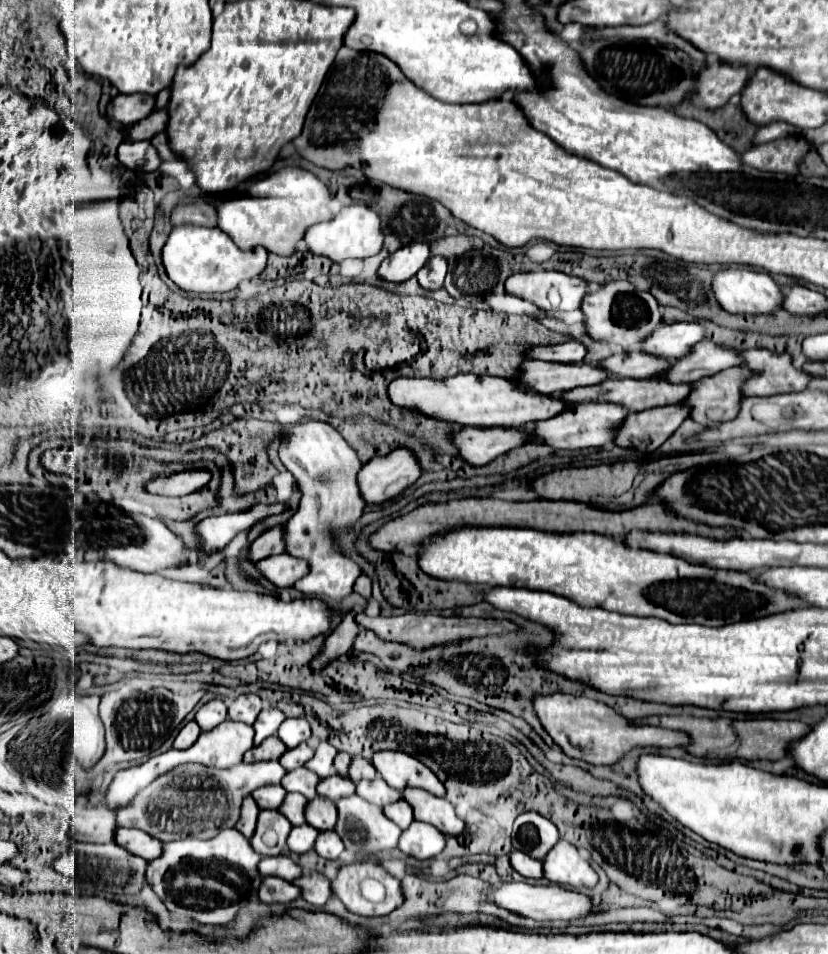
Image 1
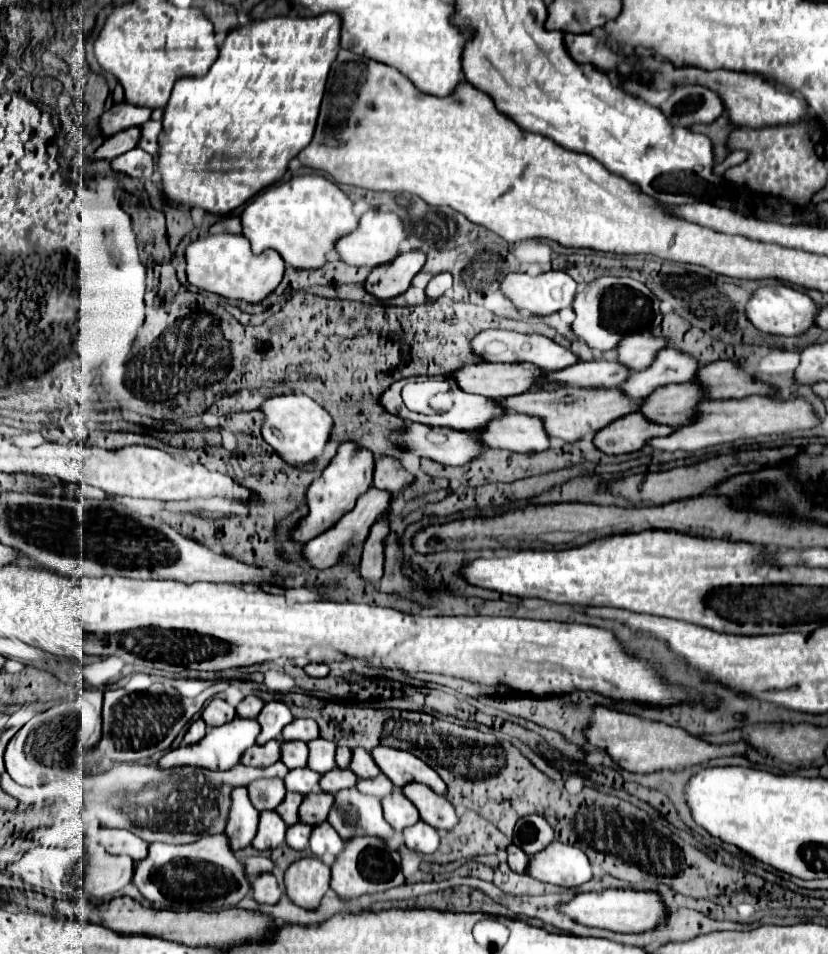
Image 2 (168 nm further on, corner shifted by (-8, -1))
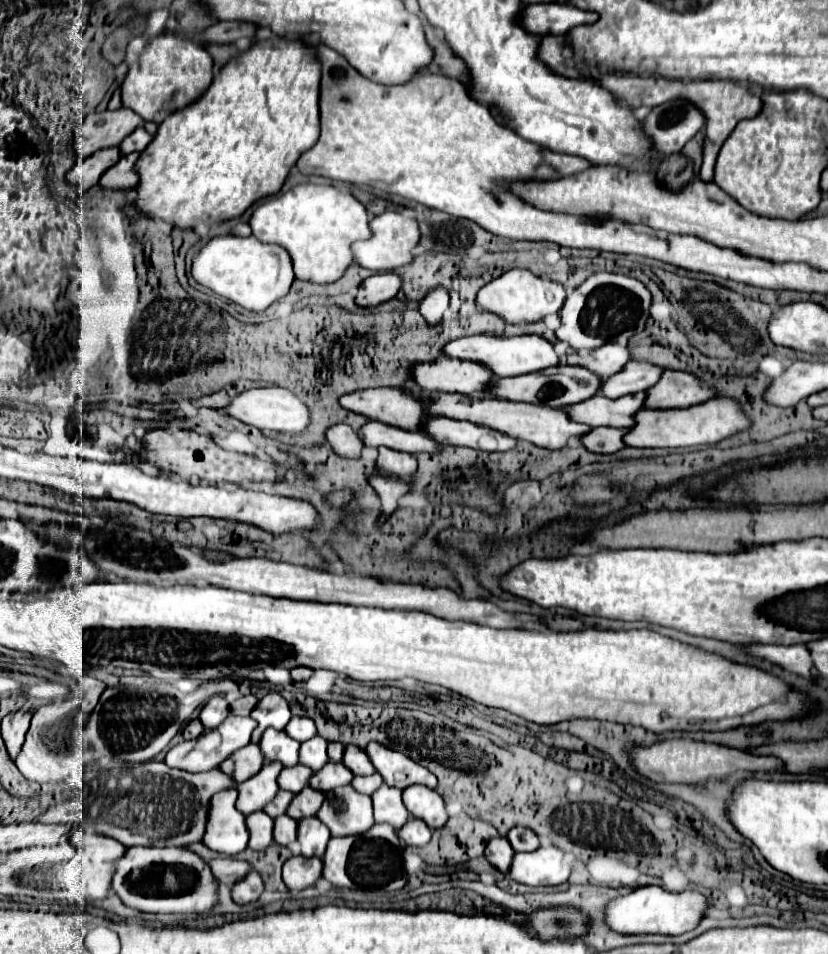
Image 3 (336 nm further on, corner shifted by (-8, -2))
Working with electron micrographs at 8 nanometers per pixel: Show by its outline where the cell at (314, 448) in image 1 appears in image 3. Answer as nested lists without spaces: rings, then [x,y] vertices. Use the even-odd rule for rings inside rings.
[[[273,386],[273,388],[253,388],[253,390],[241,392],[235,398],[231,398],[225,412],[229,416],[249,424],[249,426],[259,428],[259,430],[267,428],[267,430],[275,430],[275,432],[301,434],[311,424],[311,412],[309,412],[307,404],[301,402],[293,392],[289,392],[285,388],[277,388],[277,386]]]

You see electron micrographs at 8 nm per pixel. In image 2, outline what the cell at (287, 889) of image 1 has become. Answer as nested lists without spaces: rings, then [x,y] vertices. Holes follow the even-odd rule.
[[[265,873],[265,875],[259,875],[255,881],[253,881],[253,899],[257,903],[277,903],[281,897],[281,891],[277,887],[277,881],[271,873]]]

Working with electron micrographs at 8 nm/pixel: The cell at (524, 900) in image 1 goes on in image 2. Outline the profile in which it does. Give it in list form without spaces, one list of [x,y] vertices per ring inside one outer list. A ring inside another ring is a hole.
[[[605,889],[599,893],[579,893],[573,901],[561,905],[561,911],[577,923],[609,929],[615,933],[651,931],[653,927],[665,925],[669,915],[667,905],[657,891],[639,891],[639,889]]]

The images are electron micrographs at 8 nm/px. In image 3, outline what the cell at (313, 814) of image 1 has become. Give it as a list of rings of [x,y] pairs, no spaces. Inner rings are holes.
[[[305,788],[305,792],[299,792],[293,798],[293,804],[289,804],[289,812],[287,816],[295,818],[295,820],[303,820],[303,818],[311,818],[319,812],[321,804],[325,800],[325,794],[315,790],[315,788]]]

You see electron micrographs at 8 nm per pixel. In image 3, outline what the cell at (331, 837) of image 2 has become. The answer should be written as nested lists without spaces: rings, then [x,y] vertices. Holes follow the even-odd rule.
[[[309,818],[309,820],[299,820],[299,830],[297,830],[297,840],[301,844],[301,854],[311,858],[323,858],[327,842],[331,834],[325,824],[321,824],[319,818]]]

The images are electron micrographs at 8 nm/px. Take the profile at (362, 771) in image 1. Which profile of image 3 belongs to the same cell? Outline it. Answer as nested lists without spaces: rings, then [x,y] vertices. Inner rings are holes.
[[[345,746],[343,764],[345,764],[355,776],[371,776],[371,774],[375,774],[375,768],[373,768],[367,752],[361,750],[361,748],[357,748],[357,746]]]

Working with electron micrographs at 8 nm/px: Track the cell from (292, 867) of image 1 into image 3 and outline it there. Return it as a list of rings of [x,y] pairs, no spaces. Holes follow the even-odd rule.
[[[217,858],[217,860],[211,860],[209,864],[213,864],[213,872],[217,872],[217,880],[229,886],[243,880],[251,870],[249,862],[237,860],[237,858]]]

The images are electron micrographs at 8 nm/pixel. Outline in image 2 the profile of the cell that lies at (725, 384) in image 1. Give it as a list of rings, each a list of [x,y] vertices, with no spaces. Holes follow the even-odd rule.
[[[695,381],[657,387],[657,391],[649,393],[643,399],[639,413],[643,413],[653,423],[681,427],[691,423],[695,415],[695,407],[699,401],[703,401],[703,397],[705,395]]]

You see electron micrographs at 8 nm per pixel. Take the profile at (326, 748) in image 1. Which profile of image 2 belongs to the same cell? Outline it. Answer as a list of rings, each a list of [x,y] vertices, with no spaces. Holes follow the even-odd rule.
[[[323,737],[313,739],[307,743],[309,745],[309,763],[307,767],[311,767],[317,773],[327,773],[331,769],[335,769],[335,743],[327,741]]]

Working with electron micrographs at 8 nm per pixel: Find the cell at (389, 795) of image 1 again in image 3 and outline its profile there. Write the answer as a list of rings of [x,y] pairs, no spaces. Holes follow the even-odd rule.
[[[373,774],[373,776],[365,776],[365,778],[361,778],[361,776],[355,776],[353,778],[353,782],[351,782],[351,786],[353,788],[357,788],[357,792],[361,792],[361,794],[373,794],[379,786],[383,784],[383,778],[381,778],[381,774]]]

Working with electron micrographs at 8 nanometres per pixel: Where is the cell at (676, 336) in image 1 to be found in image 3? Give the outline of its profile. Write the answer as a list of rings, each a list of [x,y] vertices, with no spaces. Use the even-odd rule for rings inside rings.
[[[609,342],[603,348],[593,350],[585,358],[579,354],[567,356],[567,364],[583,364],[585,368],[593,368],[593,372],[605,378],[621,372],[629,360],[631,360],[629,346],[621,346],[617,342]]]

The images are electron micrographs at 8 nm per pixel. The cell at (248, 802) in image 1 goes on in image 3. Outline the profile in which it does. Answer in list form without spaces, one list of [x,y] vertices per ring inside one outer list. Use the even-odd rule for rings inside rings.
[[[229,788],[229,790],[213,796],[213,808],[209,810],[209,824],[207,824],[205,840],[203,840],[211,850],[221,852],[225,856],[235,856],[235,854],[243,852],[247,848],[247,842],[249,842],[249,830],[247,830],[245,816],[235,808],[235,802],[237,802],[235,788]]]

